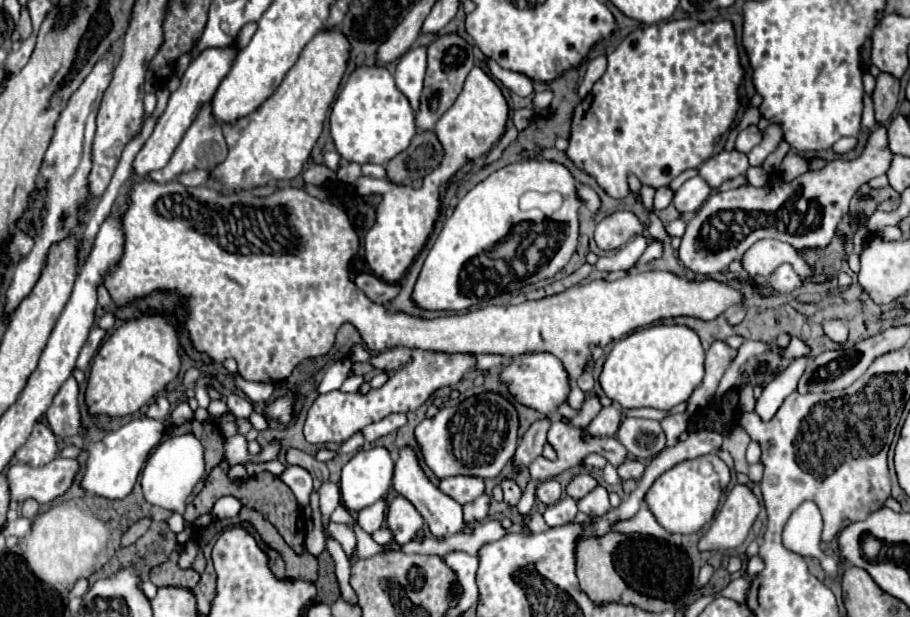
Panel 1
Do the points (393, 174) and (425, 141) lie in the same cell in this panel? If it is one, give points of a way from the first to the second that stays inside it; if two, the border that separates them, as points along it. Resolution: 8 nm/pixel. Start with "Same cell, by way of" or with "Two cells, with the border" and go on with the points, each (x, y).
Same cell, by way of (408, 158)

